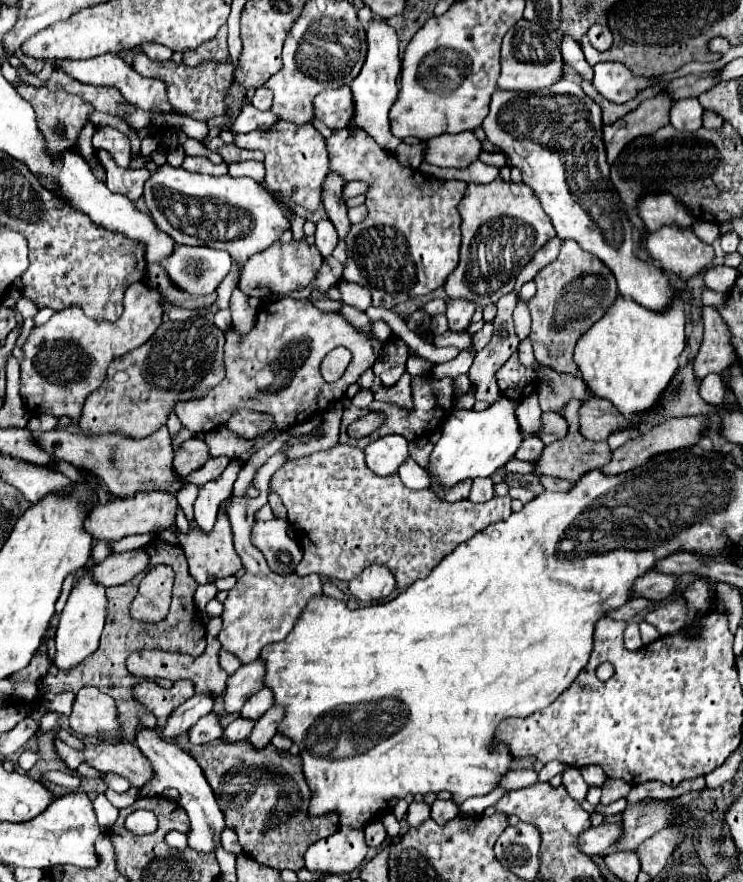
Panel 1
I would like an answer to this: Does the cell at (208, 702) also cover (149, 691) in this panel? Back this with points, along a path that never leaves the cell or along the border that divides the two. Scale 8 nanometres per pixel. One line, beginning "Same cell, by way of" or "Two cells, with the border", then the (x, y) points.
Two cells, with the border (160, 731), (166, 724), (170, 713), (178, 705), (182, 705), (182, 703), (185, 703), (195, 694)

